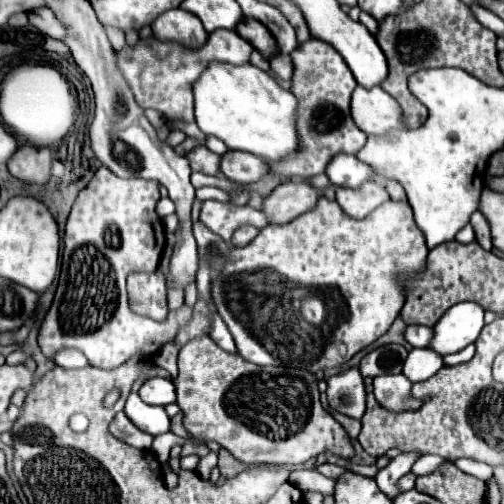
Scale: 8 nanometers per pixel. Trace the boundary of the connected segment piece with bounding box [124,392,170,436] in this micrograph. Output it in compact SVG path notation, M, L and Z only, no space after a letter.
M132 392L128 396L124 412L132 420L132 424L138 426L146 434L158 436L158 434L170 430L170 418L168 418L164 406L150 406L150 404L142 402L138 392Z

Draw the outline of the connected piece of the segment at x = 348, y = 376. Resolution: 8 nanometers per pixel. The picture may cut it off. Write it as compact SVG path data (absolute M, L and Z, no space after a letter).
M358 366L328 378L326 394L334 410L350 418L362 418L364 402L366 402L366 388L364 388L364 378Z

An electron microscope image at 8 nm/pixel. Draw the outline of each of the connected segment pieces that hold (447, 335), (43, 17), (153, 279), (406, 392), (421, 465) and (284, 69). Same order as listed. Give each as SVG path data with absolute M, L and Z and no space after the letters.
M460 302L450 308L434 326L432 350L446 356L476 342L484 328L484 310L476 302Z
M36 8L36 10L28 12L28 20L30 20L30 24L34 24L40 32L44 32L50 38L56 38L56 40L66 38L66 26L62 22L58 22L58 18L54 16L54 12L50 8Z
M160 270L152 274L130 274L128 276L128 296L130 296L130 308L136 314L164 320L168 314L166 304L166 282Z
M384 374L374 378L374 396L388 410L408 410L418 406L408 406L412 382L404 374Z
M430 454L430 456L422 456L422 460L412 466L412 472L414 472L416 476L430 474L432 470L438 470L438 468L442 466L442 462L444 462L444 458L440 458L440 456L432 456L432 454Z
M282 54L282 56L274 56L270 60L270 68L276 72L278 78L282 80L292 80L294 76L294 64L292 64L292 58L288 54Z

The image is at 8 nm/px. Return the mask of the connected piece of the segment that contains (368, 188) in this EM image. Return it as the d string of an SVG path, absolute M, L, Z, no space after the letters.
M366 182L362 188L336 188L336 200L346 214L352 218L366 218L374 212L382 202L390 200L390 194L384 186L376 182Z

